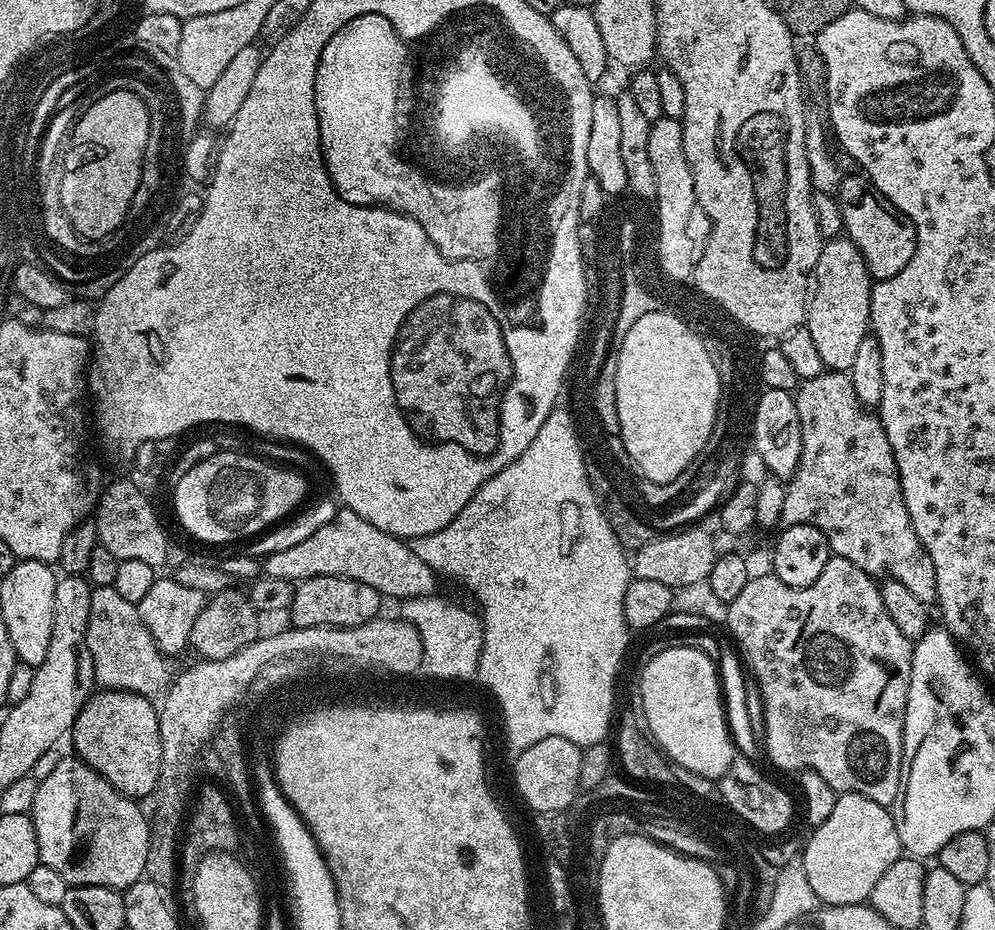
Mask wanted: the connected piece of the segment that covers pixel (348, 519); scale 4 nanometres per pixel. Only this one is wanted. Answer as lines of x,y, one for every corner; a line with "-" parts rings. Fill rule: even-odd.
349,508
339,509
335,523
324,525
320,530
316,530
303,542
296,544
286,550
269,554
263,563
265,575
272,578
282,578
293,584
309,580
312,577
340,576
354,578
355,581
364,582
368,586
373,586
382,596
392,597
394,600
408,599
410,597
424,597
433,595
436,591
436,573
430,566
423,562
422,558
415,554
411,545
400,537
390,535
386,531
379,530
370,522

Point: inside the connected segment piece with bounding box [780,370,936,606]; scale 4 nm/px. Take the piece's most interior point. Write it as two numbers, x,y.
846,484

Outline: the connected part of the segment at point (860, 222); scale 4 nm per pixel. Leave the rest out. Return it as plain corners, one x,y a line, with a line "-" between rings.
845,175
838,189
838,199
842,210
842,222
847,239
858,246
873,281
894,278
914,258
916,249
916,228
886,194
872,185
863,175

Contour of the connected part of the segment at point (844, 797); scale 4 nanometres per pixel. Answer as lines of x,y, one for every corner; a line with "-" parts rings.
857,792
837,795
830,818
826,818
822,826
812,828
810,834
812,837
808,842
806,840
802,848
802,863
806,870
806,878
810,878
810,890
816,895
817,901
824,906
865,903
877,885
878,878
902,856
895,815
885,805

